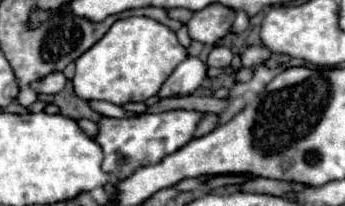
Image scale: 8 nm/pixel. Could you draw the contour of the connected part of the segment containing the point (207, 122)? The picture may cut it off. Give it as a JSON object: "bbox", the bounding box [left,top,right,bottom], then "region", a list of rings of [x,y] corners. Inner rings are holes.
{"bbox":[194,113,219,138],"region":[[[205,113],[204,117],[198,123],[197,129],[194,133],[194,138],[198,138],[210,133],[219,125],[216,114]]]}

